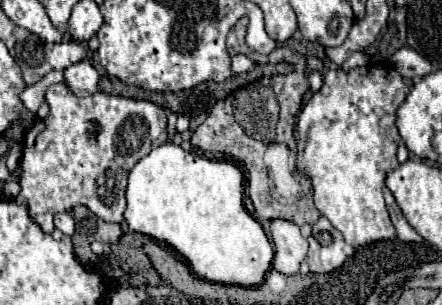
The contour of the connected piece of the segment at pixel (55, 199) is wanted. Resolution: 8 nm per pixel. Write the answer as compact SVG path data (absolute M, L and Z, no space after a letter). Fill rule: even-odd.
M59 84L47 88L45 102L49 104L49 116L35 122L23 140L23 156L19 162L21 192L17 200L29 206L29 214L49 234L55 230L55 214L69 212L77 204L85 204L105 222L123 222L125 184L133 164L137 164L137 136L139 160L153 146L165 144L165 110L149 100L133 100L105 92L79 98L67 86ZM119 146L125 146L125 158Z

